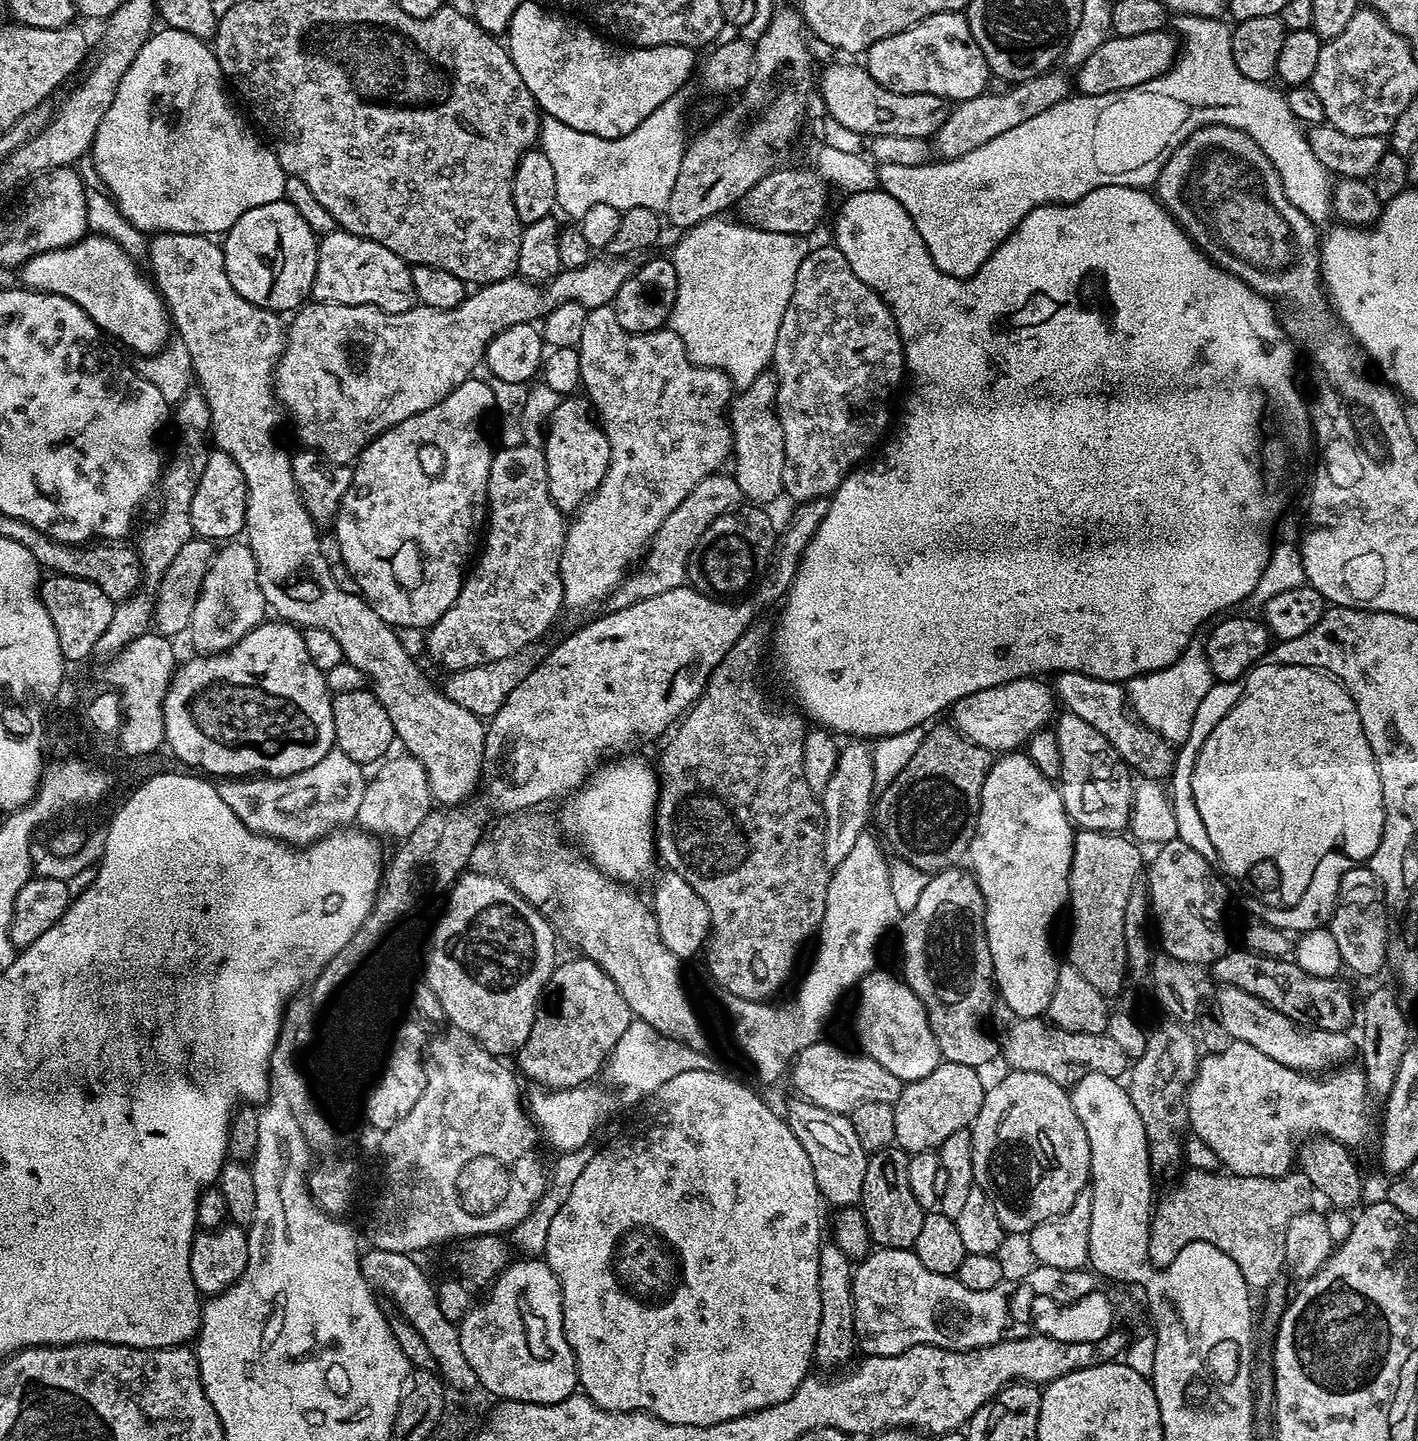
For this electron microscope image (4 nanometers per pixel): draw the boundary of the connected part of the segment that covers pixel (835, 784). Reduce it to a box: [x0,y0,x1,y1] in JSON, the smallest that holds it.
[821,738,876,878]

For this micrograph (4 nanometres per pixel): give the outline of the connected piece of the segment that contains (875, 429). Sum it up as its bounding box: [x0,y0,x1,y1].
[771,243,906,502]

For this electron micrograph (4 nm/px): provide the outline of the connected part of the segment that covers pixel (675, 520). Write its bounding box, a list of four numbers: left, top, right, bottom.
[606,474,742,611]

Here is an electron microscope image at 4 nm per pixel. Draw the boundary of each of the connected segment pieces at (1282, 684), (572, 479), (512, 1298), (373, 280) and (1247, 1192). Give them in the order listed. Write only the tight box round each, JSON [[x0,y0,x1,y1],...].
[[1194,663,1384,902],[542,394,610,513],[458,1258,578,1404],[311,230,416,312],[1146,1170,1314,1290]]

